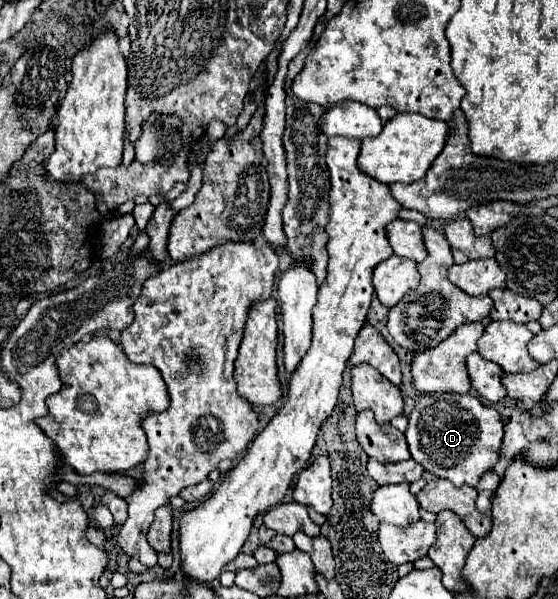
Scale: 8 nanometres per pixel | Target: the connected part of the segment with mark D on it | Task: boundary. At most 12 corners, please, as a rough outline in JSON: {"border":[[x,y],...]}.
{"border":[[473,393],[423,395],[411,457],[453,485],[499,461],[503,421]]}

